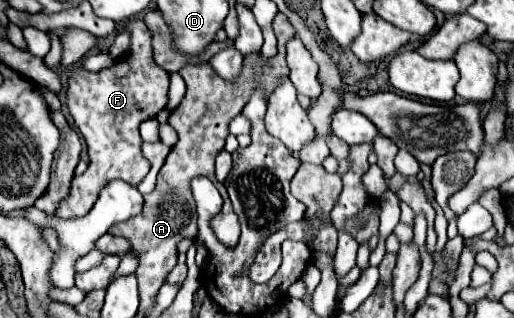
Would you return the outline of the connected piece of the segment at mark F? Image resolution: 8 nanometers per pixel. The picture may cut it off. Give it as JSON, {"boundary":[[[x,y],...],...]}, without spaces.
{"boundary":[[[137,18],[127,22],[125,28],[131,30],[131,50],[129,56],[119,60],[117,66],[99,72],[89,72],[83,68],[71,70],[67,82],[67,106],[75,120],[75,126],[87,142],[89,168],[81,176],[73,178],[69,198],[63,200],[63,204],[55,212],[55,216],[59,218],[85,216],[93,208],[99,190],[109,180],[119,178],[129,182],[131,186],[137,186],[149,172],[149,164],[141,154],[139,124],[143,120],[155,118],[157,112],[165,108],[169,74],[153,60],[151,32],[147,32],[147,24]]]}

